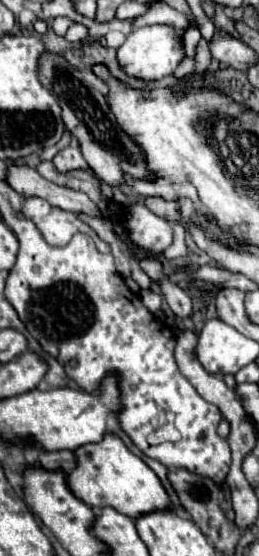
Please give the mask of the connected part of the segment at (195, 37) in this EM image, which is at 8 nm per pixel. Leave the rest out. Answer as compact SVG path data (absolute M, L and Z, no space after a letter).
M196 26L189 27L184 32L185 53L188 57L195 57L195 49L202 35Z

